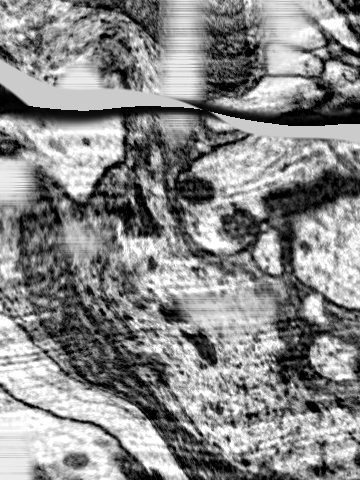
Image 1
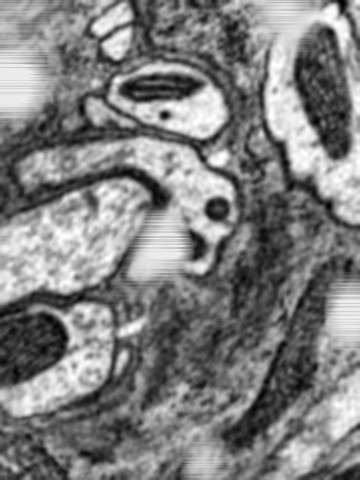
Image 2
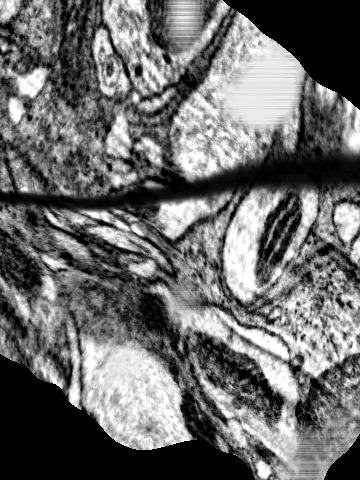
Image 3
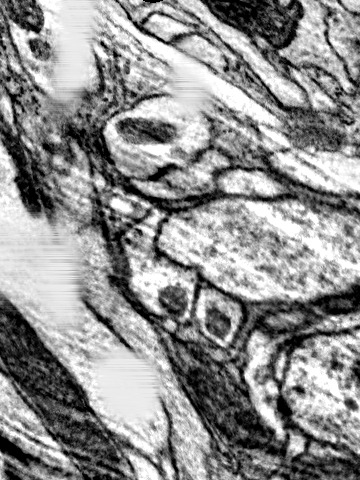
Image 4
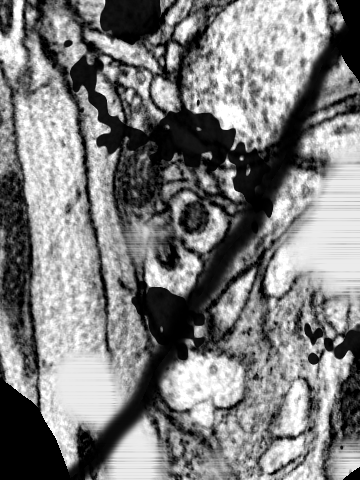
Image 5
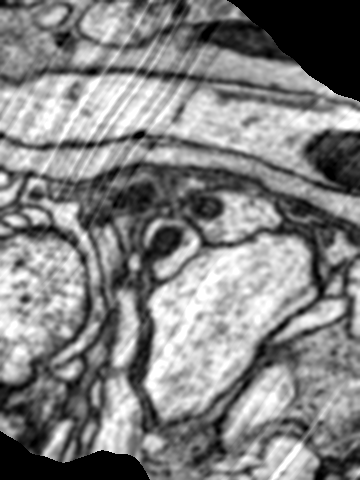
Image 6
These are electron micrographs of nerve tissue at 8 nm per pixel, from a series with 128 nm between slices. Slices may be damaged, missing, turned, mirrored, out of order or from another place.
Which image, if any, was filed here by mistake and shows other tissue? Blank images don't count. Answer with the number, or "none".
none

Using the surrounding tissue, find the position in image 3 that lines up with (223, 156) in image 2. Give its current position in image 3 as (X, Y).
(206, 231)

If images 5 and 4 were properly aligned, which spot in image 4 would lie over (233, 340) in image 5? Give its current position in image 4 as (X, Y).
(190, 150)

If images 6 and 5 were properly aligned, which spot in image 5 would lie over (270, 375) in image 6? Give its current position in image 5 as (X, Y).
(257, 293)

